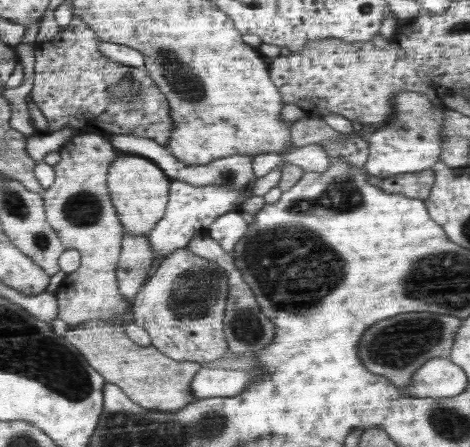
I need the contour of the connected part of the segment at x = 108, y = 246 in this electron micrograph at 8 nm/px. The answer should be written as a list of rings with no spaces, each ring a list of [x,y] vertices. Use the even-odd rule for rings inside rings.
[[[87,133],[71,137],[59,150],[61,158],[54,164],[55,182],[43,192],[42,200],[45,207],[47,222],[55,230],[65,249],[75,249],[80,252],[80,267],[66,274],[63,282],[55,292],[58,300],[59,320],[67,323],[69,328],[77,327],[88,320],[112,320],[120,318],[123,322],[125,335],[139,347],[151,346],[151,338],[146,330],[135,325],[134,311],[128,307],[126,297],[118,289],[116,268],[119,262],[124,226],[120,223],[117,211],[113,206],[108,189],[108,168],[117,154],[109,138],[97,133]]]

